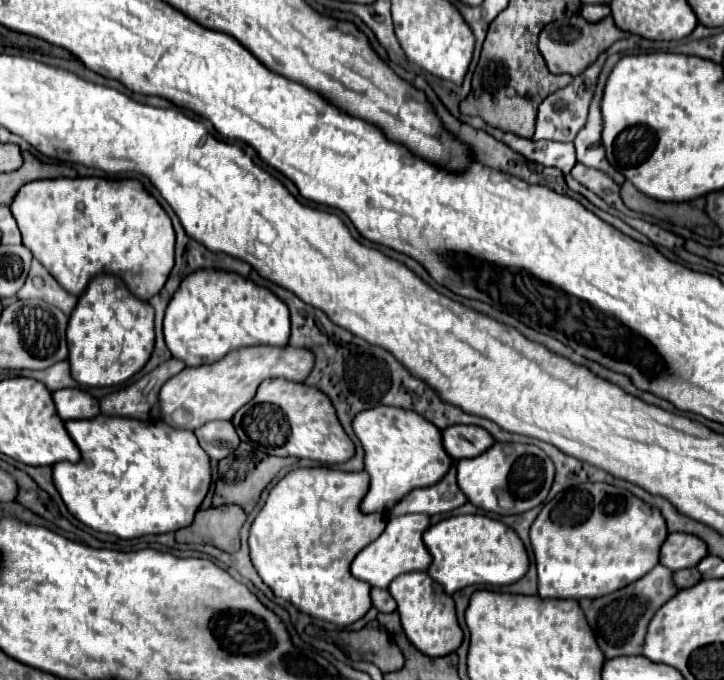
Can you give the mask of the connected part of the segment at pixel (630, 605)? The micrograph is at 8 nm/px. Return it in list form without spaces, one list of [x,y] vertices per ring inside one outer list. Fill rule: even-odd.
[[[657,565],[639,581],[635,581],[635,583],[631,583],[631,585],[627,585],[615,593],[609,593],[609,595],[597,597],[597,599],[581,599],[579,601],[579,605],[587,617],[587,623],[593,629],[597,645],[603,651],[605,659],[641,653],[647,623],[651,621],[655,611],[677,593],[677,589],[671,583],[671,575],[673,573],[667,567]]]

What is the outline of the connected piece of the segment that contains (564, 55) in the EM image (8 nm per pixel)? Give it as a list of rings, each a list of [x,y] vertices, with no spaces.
[[[573,15],[569,19],[561,19],[561,21],[553,21],[549,25],[543,27],[543,31],[539,33],[539,51],[547,61],[547,67],[551,73],[569,73],[569,75],[579,75],[587,65],[591,65],[599,53],[603,53],[605,49],[609,49],[615,41],[619,39],[627,39],[629,33],[621,31],[615,27],[613,17],[605,17],[603,21],[597,23],[589,23],[585,21],[581,15]]]

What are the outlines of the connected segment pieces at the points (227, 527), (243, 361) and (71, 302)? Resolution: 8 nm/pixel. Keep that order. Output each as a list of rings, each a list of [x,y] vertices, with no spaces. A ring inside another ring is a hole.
[[[221,505],[197,511],[193,523],[175,533],[177,541],[209,543],[221,551],[233,553],[239,549],[239,529],[245,523],[245,513],[239,505]]]
[[[251,347],[237,349],[217,361],[215,365],[199,365],[185,367],[179,375],[171,377],[159,391],[159,407],[161,421],[165,421],[173,429],[189,429],[195,431],[199,425],[217,419],[231,419],[239,407],[249,403],[263,379],[283,377],[287,381],[301,383],[311,371],[313,357],[307,349],[271,349],[271,347]]]
[[[33,259],[27,281],[21,287],[21,291],[17,293],[17,297],[19,299],[43,299],[43,301],[59,307],[65,315],[69,315],[77,305],[77,297],[67,293],[65,289],[61,289],[61,285],[43,269],[43,265],[37,259]]]

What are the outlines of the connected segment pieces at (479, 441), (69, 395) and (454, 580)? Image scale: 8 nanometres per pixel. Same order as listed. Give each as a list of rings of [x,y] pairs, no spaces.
[[[453,425],[443,431],[443,447],[455,461],[471,459],[493,445],[491,435],[475,425]]]
[[[59,389],[53,393],[53,403],[63,421],[93,419],[99,415],[99,401],[81,389]]]
[[[457,515],[443,519],[423,533],[423,543],[433,557],[433,563],[427,569],[429,577],[437,581],[449,595],[467,585],[479,583],[511,585],[519,581],[529,567],[525,545],[517,533],[501,521],[485,515]]]

